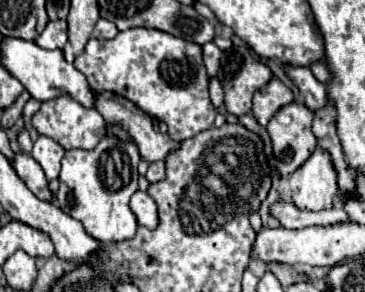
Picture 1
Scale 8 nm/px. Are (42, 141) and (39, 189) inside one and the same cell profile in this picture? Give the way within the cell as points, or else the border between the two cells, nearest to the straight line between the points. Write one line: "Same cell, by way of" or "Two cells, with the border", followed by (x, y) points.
Two cells, with the border (30, 154), (41, 165), (41, 168), (43, 168), (43, 170), (45, 171), (45, 176), (47, 177), (48, 181)

